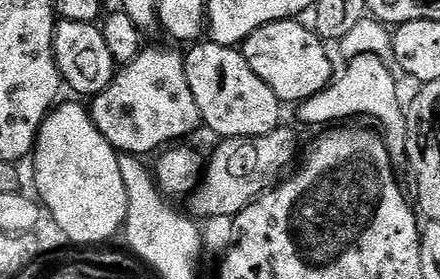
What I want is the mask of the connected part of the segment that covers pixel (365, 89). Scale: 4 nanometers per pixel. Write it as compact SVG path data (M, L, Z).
M363 54L348 60L345 73L339 76L317 95L300 102L297 106L297 117L305 125L313 125L316 129L343 123L353 117L367 117L377 121L384 129L382 134L390 163L396 169L406 168L408 149L408 123L406 112L397 101L397 80L387 65L379 57Z

